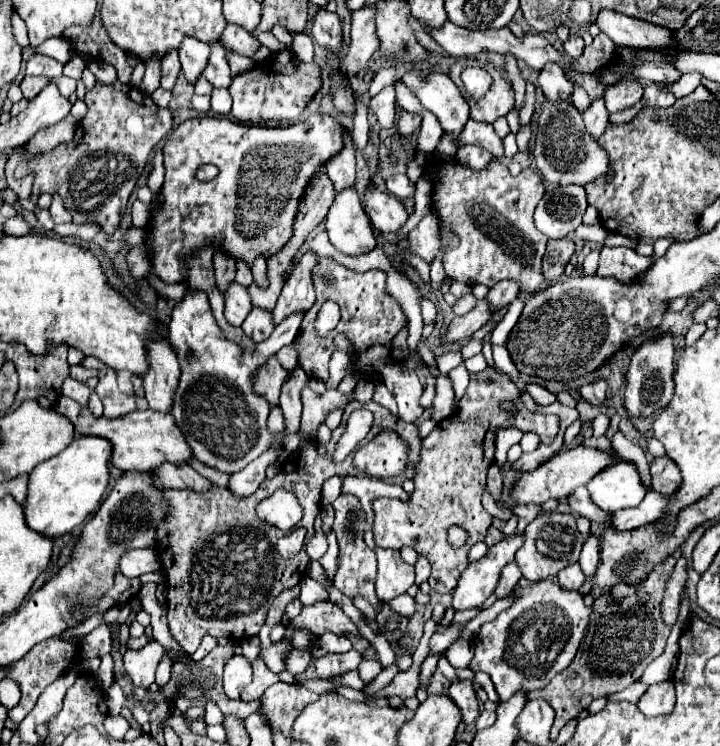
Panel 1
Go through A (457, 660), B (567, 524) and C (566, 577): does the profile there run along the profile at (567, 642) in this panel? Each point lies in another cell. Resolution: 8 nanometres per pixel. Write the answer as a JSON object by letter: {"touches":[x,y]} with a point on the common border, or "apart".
{"A":{"touches":[473,653]},"B":{"touches":[537,581]},"C":{"touches":[567,589]}}

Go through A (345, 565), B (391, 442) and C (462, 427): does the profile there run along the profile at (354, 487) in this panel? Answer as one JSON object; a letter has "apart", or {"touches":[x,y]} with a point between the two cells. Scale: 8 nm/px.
{"A":{"touches":[351,494]},"B":{"touches":[376,477]},"C":{"touches":[391,498]}}

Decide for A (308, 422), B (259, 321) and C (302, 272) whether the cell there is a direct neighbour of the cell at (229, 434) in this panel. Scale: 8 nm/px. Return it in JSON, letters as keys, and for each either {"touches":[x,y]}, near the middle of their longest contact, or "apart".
{"A":"apart","B":{"touches":[267,337]},"C":{"touches":[287,318]}}

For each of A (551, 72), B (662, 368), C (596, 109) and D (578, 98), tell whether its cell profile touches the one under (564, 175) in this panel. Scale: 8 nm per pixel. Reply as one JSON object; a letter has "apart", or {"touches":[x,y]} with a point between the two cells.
{"A":{"touches":[556,102]},"B":"apart","C":{"touches":[584,128]},"D":{"touches":[575,106]}}

